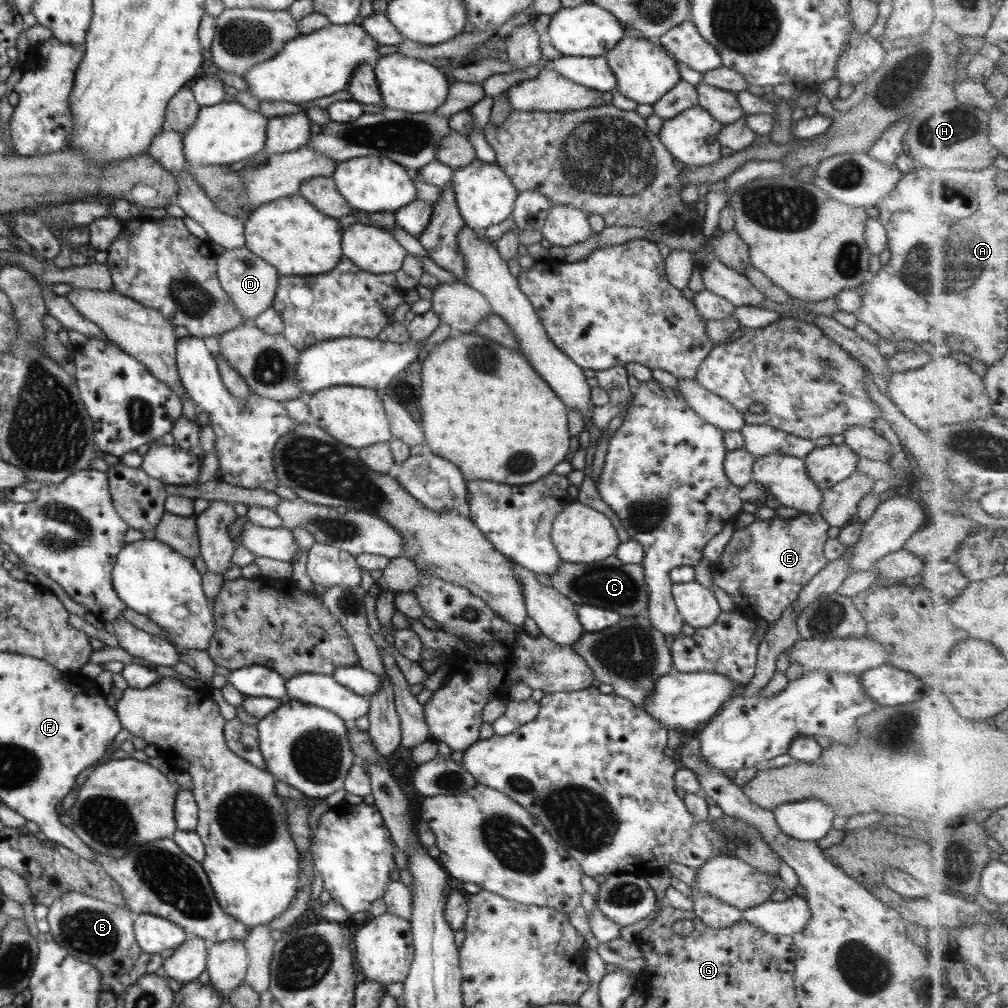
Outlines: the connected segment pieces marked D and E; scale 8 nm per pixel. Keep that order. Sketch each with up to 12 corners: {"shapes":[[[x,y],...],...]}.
{"shapes":[[[243,246],[216,256],[231,306],[251,322],[271,307],[279,275]],[[819,512],[733,530],[711,582],[774,623],[827,564]]]}

